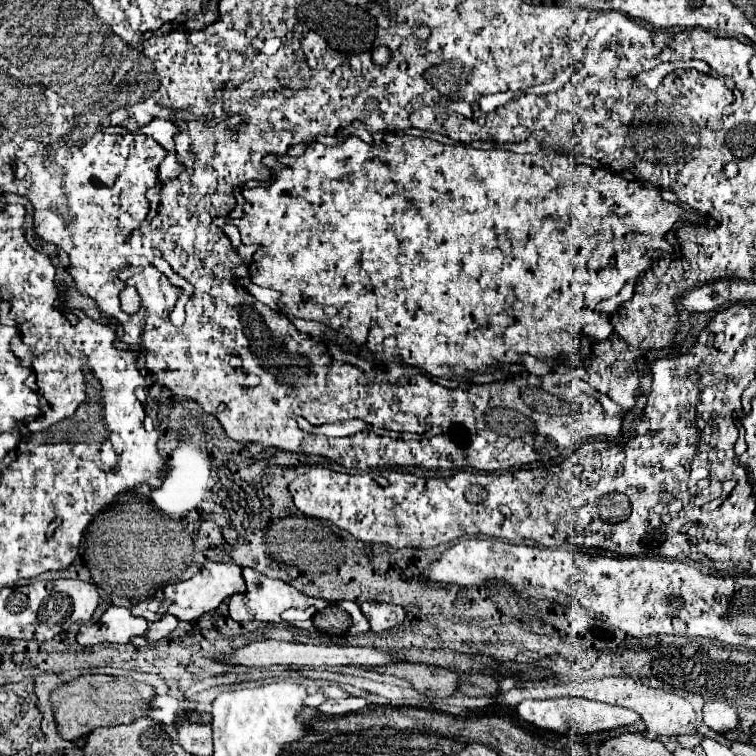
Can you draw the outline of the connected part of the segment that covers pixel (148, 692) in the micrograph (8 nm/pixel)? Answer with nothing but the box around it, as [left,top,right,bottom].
[51,675,155,741]

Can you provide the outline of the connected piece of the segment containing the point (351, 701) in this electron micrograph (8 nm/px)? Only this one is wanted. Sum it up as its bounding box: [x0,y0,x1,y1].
[317,697,367,715]

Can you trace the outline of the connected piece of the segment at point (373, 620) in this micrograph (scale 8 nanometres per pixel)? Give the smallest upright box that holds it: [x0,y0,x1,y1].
[361,601,405,633]

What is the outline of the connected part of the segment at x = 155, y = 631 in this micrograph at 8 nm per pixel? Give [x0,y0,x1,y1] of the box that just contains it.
[145,615,179,641]

